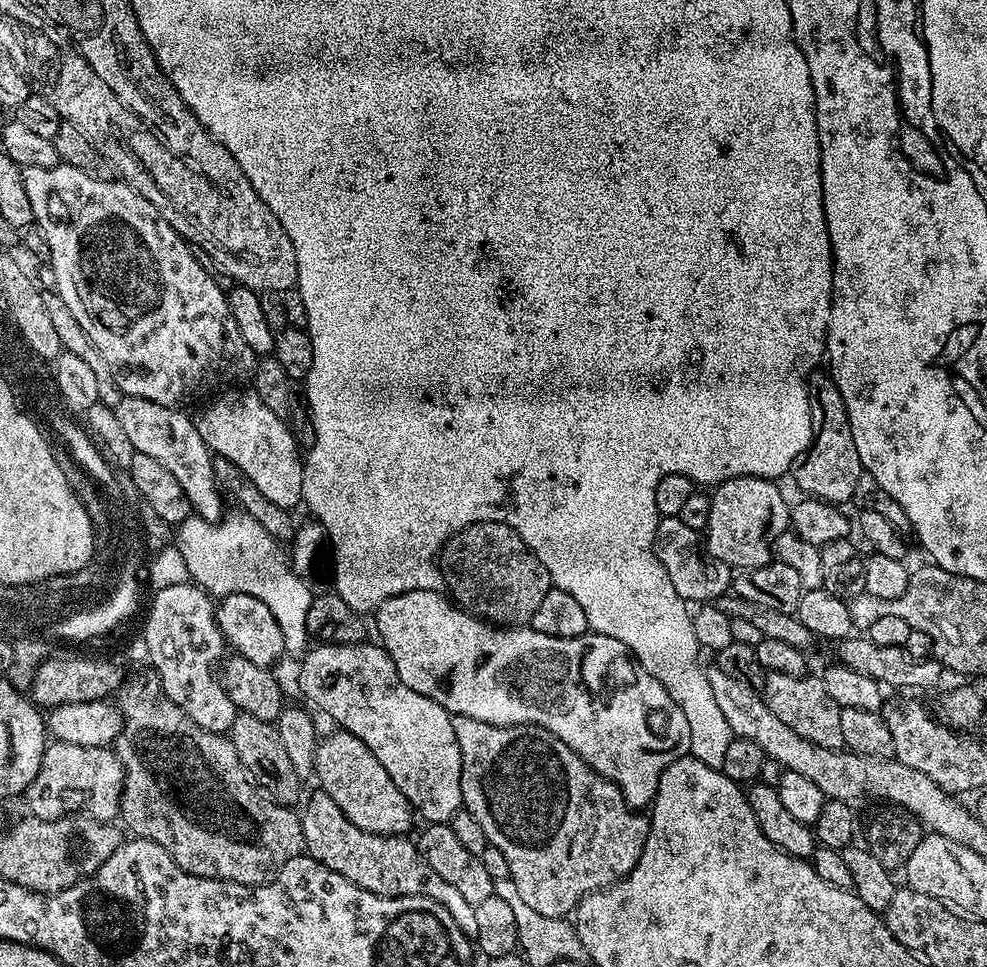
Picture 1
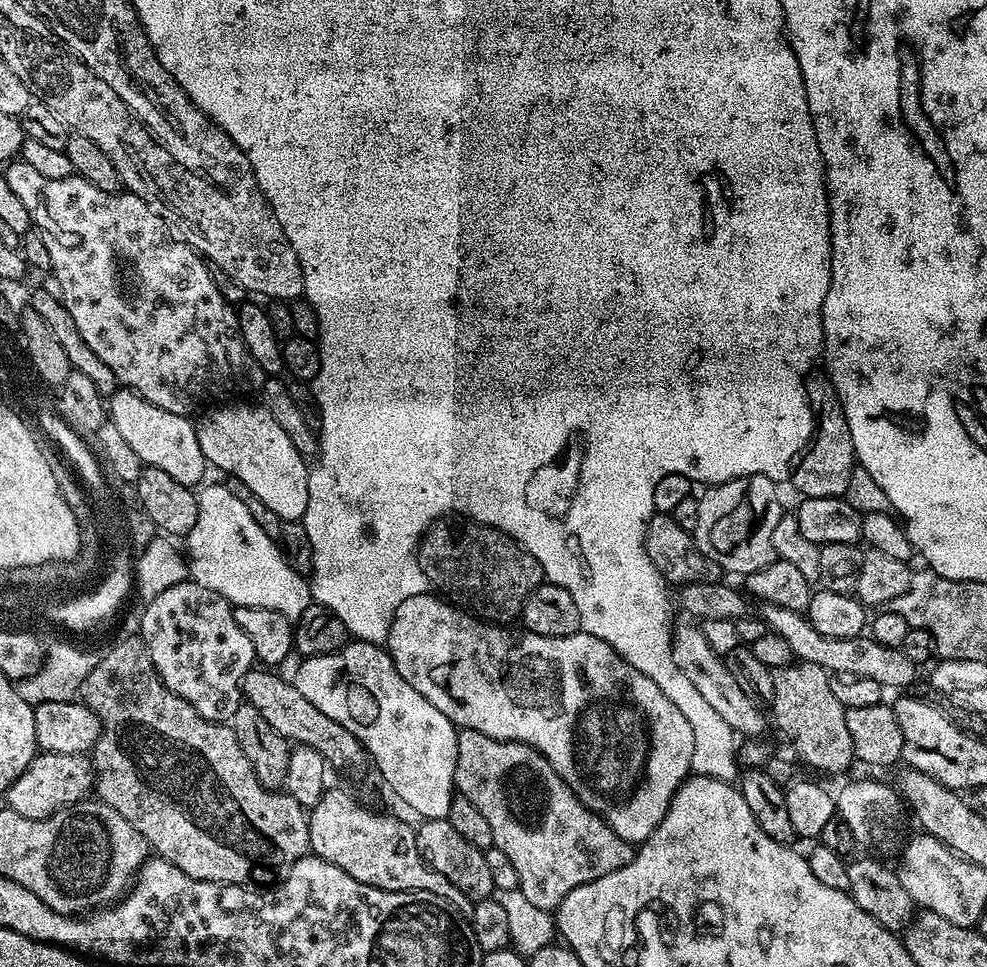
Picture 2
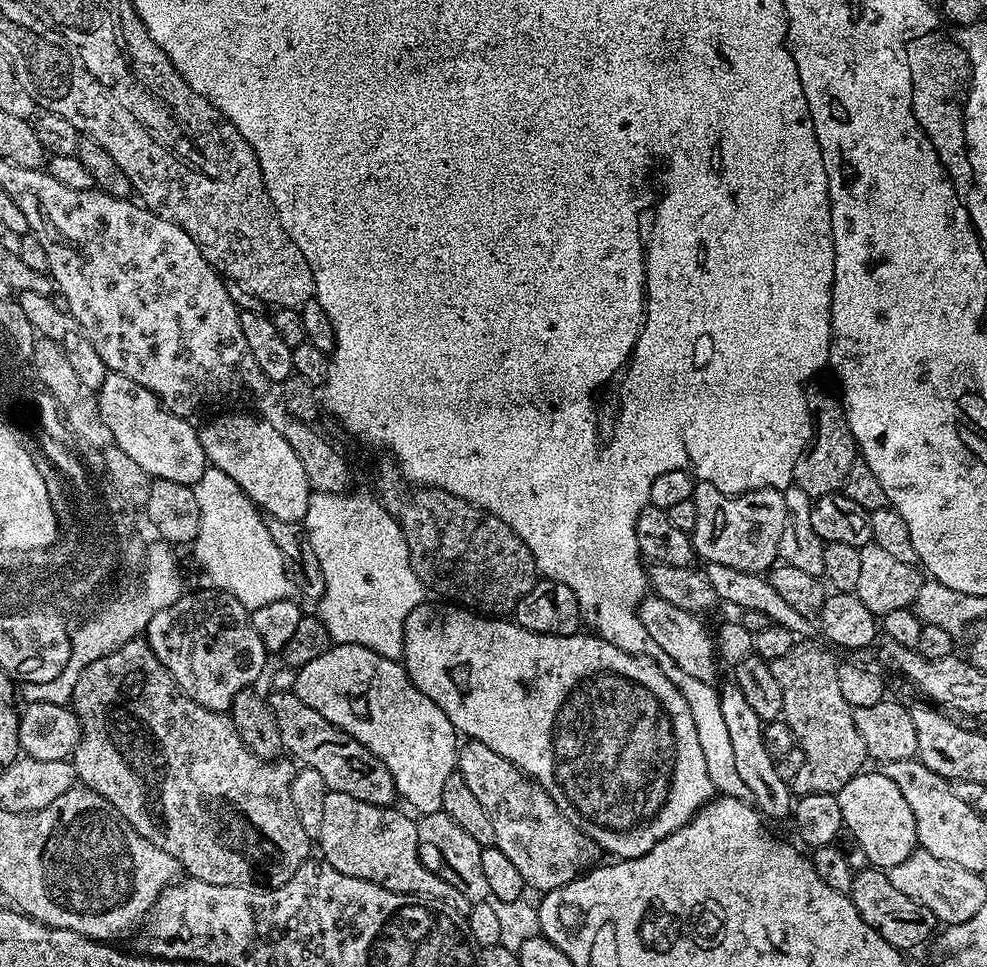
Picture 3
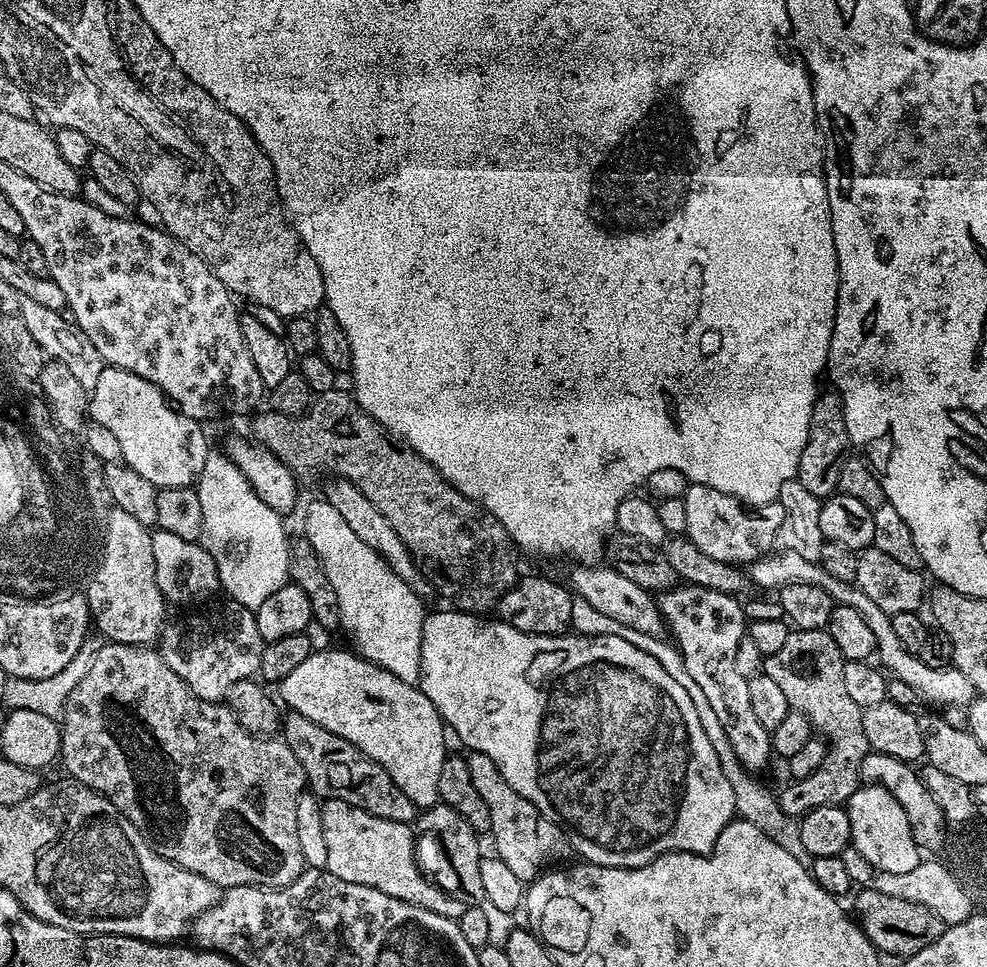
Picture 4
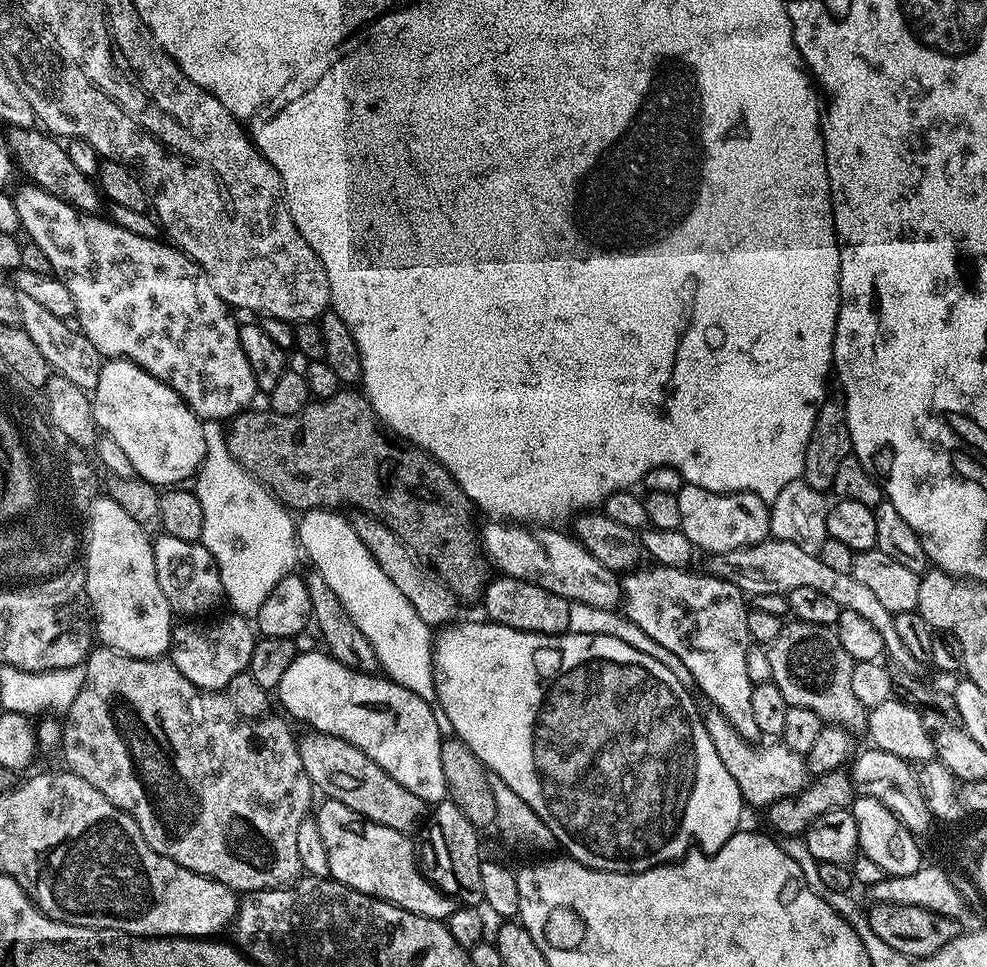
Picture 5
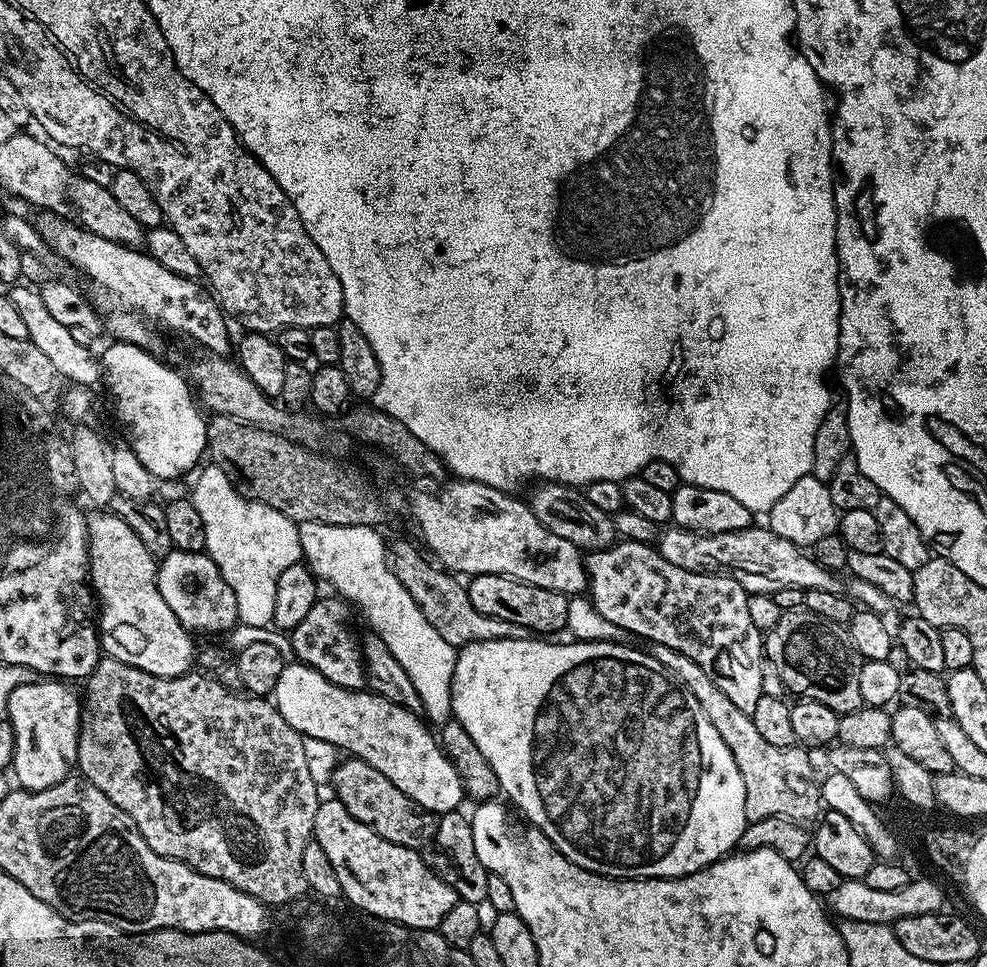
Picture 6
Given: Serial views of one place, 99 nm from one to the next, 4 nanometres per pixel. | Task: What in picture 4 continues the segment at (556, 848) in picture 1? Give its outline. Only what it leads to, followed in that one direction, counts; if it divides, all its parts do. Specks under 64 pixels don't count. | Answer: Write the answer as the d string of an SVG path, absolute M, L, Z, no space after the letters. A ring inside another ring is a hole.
M469 751L466 759L470 766L470 778L474 778L474 786L478 794L482 794L482 802L490 806L490 822L492 831L490 839L496 843L495 855L499 856L502 862L506 862L507 868L523 882L531 882L545 871L544 863L548 855L556 848L556 836L558 837L557 825L546 819L522 794L518 794L502 778L498 766L486 754Z

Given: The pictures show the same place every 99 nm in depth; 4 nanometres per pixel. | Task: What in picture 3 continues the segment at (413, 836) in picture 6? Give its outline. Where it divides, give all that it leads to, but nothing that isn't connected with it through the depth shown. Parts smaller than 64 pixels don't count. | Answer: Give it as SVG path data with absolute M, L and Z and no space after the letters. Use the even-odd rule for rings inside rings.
M295 691L272 692L267 701L274 710L274 722L278 722L284 752L303 767L318 770L329 792L350 794L350 798L358 798L358 802L370 802L383 808L397 803L398 793L390 770L386 770L384 763L369 748L362 746L362 742L322 718L318 710L306 706Z

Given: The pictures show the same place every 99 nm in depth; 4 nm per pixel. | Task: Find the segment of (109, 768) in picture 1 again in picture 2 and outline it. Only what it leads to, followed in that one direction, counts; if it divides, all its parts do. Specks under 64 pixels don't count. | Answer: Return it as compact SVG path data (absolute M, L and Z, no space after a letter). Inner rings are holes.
M40 752L26 766L26 770L13 782L6 793L7 807L22 818L41 820L69 804L89 799L94 788L94 769L91 759L84 754L54 754Z

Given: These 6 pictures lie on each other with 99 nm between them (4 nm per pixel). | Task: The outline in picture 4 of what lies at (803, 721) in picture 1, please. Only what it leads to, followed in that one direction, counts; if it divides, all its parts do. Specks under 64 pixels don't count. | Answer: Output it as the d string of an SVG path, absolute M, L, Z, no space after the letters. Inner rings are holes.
M798 628L789 631L778 654L767 657L762 665L763 675L774 678L774 683L786 693L789 709L804 714L828 746L822 766L818 766L814 774L792 780L784 789L779 789L778 799L788 816L799 818L818 806L847 805L848 799L861 787L862 762L868 757L870 749L866 742L866 730L862 730L864 709L850 699L842 683L844 662L842 650L838 650L834 638L830 638L825 629Z

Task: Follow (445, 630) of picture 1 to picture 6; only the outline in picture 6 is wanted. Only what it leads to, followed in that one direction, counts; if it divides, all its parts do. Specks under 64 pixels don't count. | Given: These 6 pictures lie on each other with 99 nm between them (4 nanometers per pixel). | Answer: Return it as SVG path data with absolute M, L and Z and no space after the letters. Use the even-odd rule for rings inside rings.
M529 638L526 640L483 640L473 644L463 645L457 651L456 665L454 666L454 678L452 679L452 715L461 726L474 738L478 750L486 757L486 762L494 766L494 774L498 774L501 793L509 796L518 807L524 811L523 819L531 827L535 828L539 835L543 836L547 843L554 845L566 859L582 866L591 872L597 872L600 876L610 876L622 880L655 880L657 878L671 878L673 876L688 876L691 872L697 872L712 864L716 860L721 860L729 855L739 845L744 828L750 823L746 818L746 786L742 786L742 774L738 774L738 766L734 766L734 754L726 750L726 742L710 726L710 718L702 714L702 710L696 707L695 700L691 699L687 691L682 690L679 683L674 682L673 677L664 671L662 662L658 662L647 651L639 652L636 648L631 648L625 642L613 642L610 640L576 640L572 644L551 644L548 638Z

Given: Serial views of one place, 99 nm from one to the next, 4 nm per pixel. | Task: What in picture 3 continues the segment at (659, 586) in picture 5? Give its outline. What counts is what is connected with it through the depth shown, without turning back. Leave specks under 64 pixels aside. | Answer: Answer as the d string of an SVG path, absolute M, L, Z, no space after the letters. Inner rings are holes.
M728 682L725 688L721 687L719 694L722 719L726 721L726 731L730 733L730 743L734 749L734 767L750 790L751 803L761 817L769 821L787 821L792 815L794 793L789 781L778 778L776 762L770 754L766 754L766 746L762 742L764 724L758 718L758 714L754 714L754 709L746 703L746 698L742 698L742 690L738 690L735 682Z

